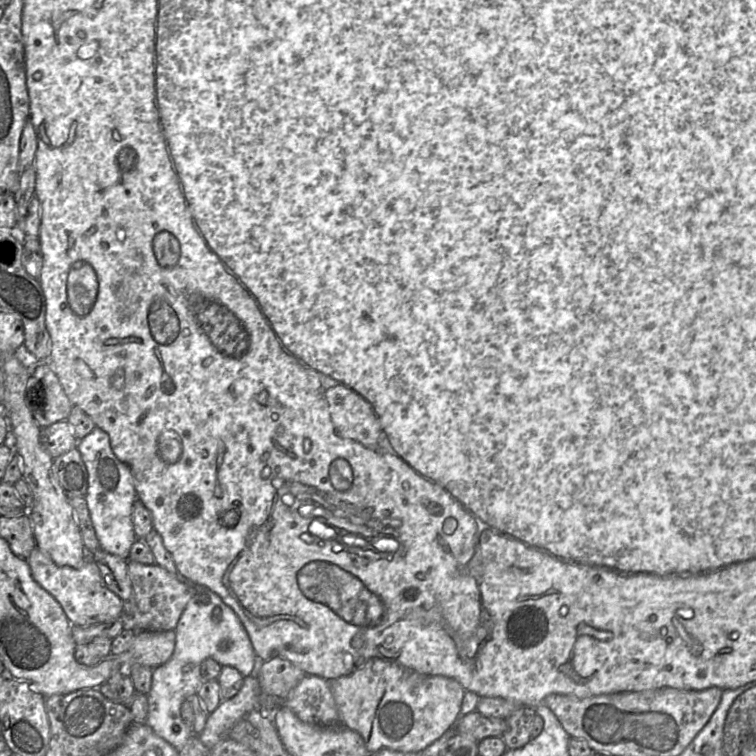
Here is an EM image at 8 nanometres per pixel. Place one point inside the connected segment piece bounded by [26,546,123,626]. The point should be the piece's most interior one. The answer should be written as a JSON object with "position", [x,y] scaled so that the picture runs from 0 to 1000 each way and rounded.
{"position":[114,794]}

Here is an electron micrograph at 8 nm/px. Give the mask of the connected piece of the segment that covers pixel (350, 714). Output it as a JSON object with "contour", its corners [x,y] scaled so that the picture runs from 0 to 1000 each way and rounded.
{"contour":[[[492,870],[463,892],[435,901],[448,958],[472,968],[489,997],[505,991],[556,995],[601,963],[615,918],[602,898],[560,893],[521,874]]]}

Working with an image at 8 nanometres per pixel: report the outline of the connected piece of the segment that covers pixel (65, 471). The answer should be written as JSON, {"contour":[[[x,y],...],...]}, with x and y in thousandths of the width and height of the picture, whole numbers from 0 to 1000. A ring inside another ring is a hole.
{"contour":[[[102,591],[70,607],[79,642],[89,657],[111,657],[116,646],[116,623]]]}

